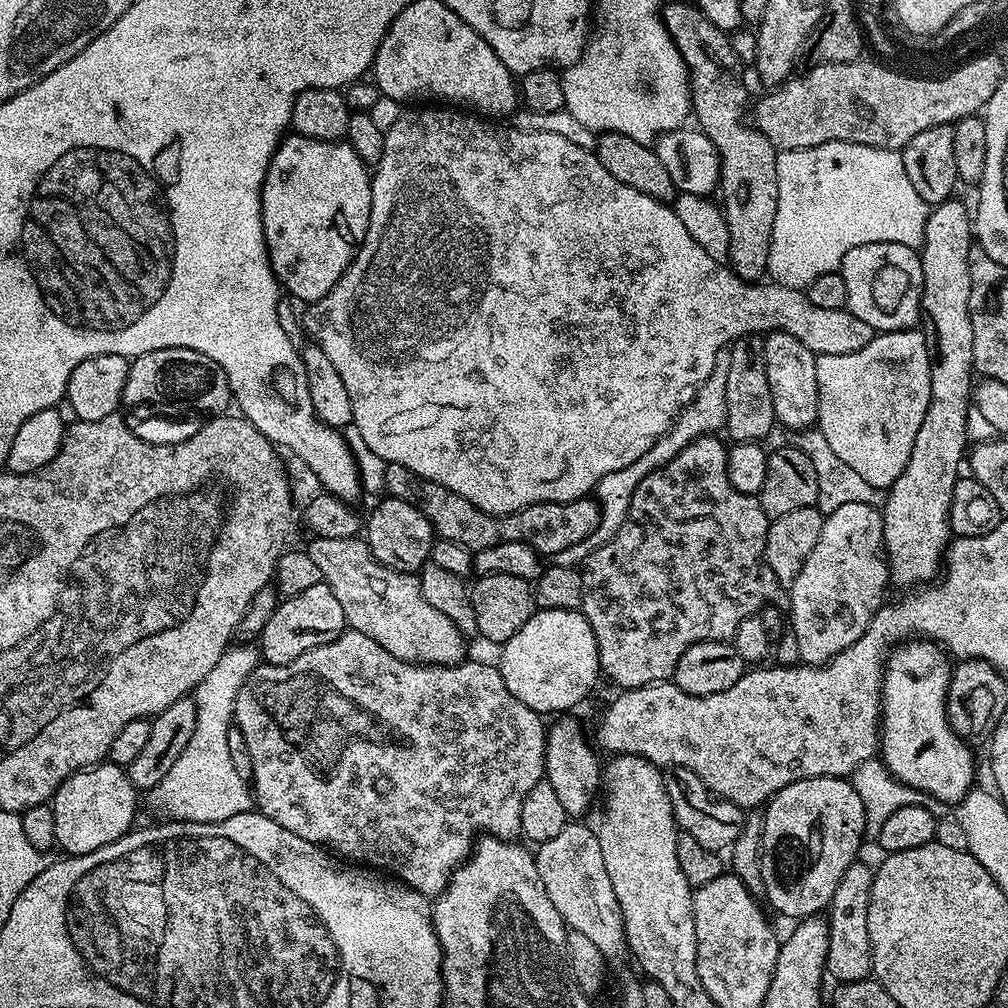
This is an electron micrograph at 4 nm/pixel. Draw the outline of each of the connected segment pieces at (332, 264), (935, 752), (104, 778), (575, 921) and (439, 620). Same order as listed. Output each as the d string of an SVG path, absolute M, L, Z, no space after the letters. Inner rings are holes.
M288 134L276 147L262 186L262 226L272 272L285 293L296 300L311 302L330 294L344 271L356 259L356 250L370 226L372 178L369 165L348 142L315 140Z
M927 638L909 639L889 651L884 666L884 683L880 686L880 747L878 749L879 759L883 760L888 773L894 778L898 778L906 786L910 786L913 793L920 794L920 792L925 792L926 795L933 796L934 799L941 800L942 803L949 804L949 806L959 804L969 792L973 791L977 766L977 761L975 759L972 760L973 749L965 744L960 739L960 735L948 724L948 683L952 677L952 669L953 665L950 663L948 653L939 644Z
M101 762L66 778L50 801L59 851L68 856L90 854L128 835L136 816L136 796L138 790L130 782L127 771L111 762Z
M584 822L565 824L564 829L554 838L535 849L538 875L542 878L542 886L546 886L546 894L550 894L550 902L554 902L558 914L562 914L565 925L571 931L590 938L590 942L598 946L605 958L620 956L625 954L628 942L618 899L610 884L610 877L606 874L597 833L580 823Z
M316 536L306 544L306 550L318 565L321 581L328 584L330 590L334 590L334 598L342 602L342 614L351 631L374 638L374 642L378 642L382 650L411 664L459 664L465 659L464 633L458 630L458 626L454 626L454 622L450 622L450 618L446 618L446 614L434 610L434 606L430 606L430 602L422 598L420 581L413 573L396 572L385 564L379 564L372 557L372 551L368 549L367 543L360 538L343 540Z

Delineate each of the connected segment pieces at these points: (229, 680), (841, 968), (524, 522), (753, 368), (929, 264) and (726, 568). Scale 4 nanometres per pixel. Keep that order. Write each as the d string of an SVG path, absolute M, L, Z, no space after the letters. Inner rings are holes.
M241 645L229 647L192 694L196 708L194 732L169 773L149 791L151 804L171 821L217 824L253 809L251 787L239 777L231 761L229 746L229 730L234 726L238 691L260 662L255 647Z
M857 862L842 874L842 882L838 882L838 890L834 890L834 898L826 909L828 921L828 963L826 972L833 981L845 984L858 982L872 976L872 947L870 946L870 926L866 926L866 914L872 889L874 868L870 863Z
M389 464L383 470L383 491L387 495L402 502L410 502L410 506L422 510L422 514L426 514L426 518L432 523L433 533L439 539L458 542L473 554L490 546L498 546L502 542L522 542L540 553L541 557L555 558L562 550L578 546L578 542L590 538L590 534L598 530L600 505L592 498L531 504L505 516L491 516L489 512L478 510L473 504L466 502L462 494L454 494L454 490L430 482L414 474L414 470L406 470L406 466Z
M753 334L733 340L727 349L730 371L726 373L726 422L724 428L735 443L764 442L777 427L774 402L770 398L770 382L766 382L764 336Z
M949 198L943 200L941 204L935 205L928 213L928 221L926 222L926 230L924 231L924 242L922 247L919 249L918 255L920 257L920 261L922 262L922 278L924 279L924 285L922 286L922 298L920 299L920 314L922 317L922 331L924 333L925 338L928 340L928 346L930 349L930 359L932 361L932 373L930 374L930 406L926 410L926 418L922 418L922 427L918 429L918 438L914 438L914 450L910 450L910 458L906 462L906 470L902 470L902 474L898 477L896 481L892 483L891 488L887 489L886 499L882 505L882 515L884 517L884 555L888 562L888 574L893 585L895 584L908 584L904 586L920 586L925 582L932 582L937 579L938 573L942 568L942 561L945 559L946 553L948 551L948 545L950 543L950 529L948 526L948 511L950 510L950 502L952 501L952 495L954 494L954 486L956 485L958 479L958 473L956 471L959 470L960 464L962 468L962 461L966 456L966 449L969 447L968 444L968 408L970 412L970 401L974 396L974 379L972 380L972 376L974 377L974 369L972 367L972 343L974 342L974 326L970 326L970 262L968 261L968 256L972 253L974 247L974 220L970 215L970 208L963 204L962 201L956 200L957 198Z
M709 434L690 442L686 450L682 450L670 462L666 462L664 468L654 470L638 482L638 490L634 490L634 498L628 507L626 518L620 529L614 534L614 538L607 540L602 546L598 546L591 552L582 565L580 577L584 583L584 602L582 611L594 630L594 638L598 642L598 658L600 670L605 677L609 676L616 684L621 684L621 689L645 688L648 684L658 684L672 680L674 670L678 666L678 658L686 654L690 646L694 646L703 640L727 640L731 641L736 635L738 626L746 618L757 615L765 606L780 606L785 603L785 589L774 578L774 570L764 557L766 550L766 534L768 533L769 519L762 510L759 499L755 496L747 496L734 488L728 477L728 450L729 445L720 441L721 437Z

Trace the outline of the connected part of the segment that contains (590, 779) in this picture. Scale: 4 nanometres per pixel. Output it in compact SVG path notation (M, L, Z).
M564 714L553 720L556 721L550 724L544 741L544 775L562 801L562 810L566 810L570 818L580 818L583 817L580 815L595 802L596 791L601 791L602 761L596 757L597 749L590 740L588 745L583 726L572 714Z

